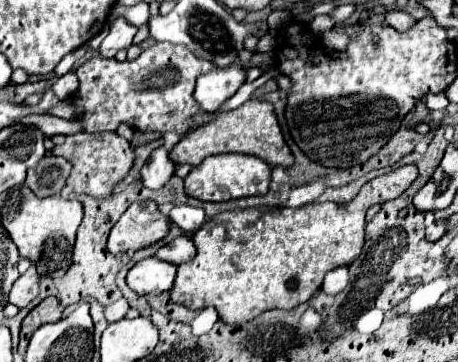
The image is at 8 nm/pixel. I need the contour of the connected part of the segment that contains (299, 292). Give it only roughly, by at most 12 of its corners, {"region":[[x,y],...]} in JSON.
{"region":[[416,165],[348,203],[226,211],[170,291],[228,325],[294,309],[364,245],[366,211]]}

